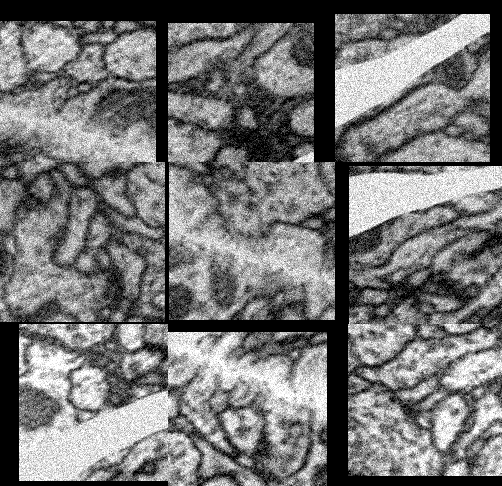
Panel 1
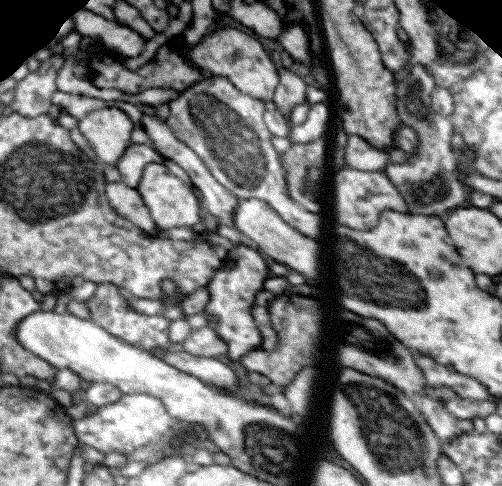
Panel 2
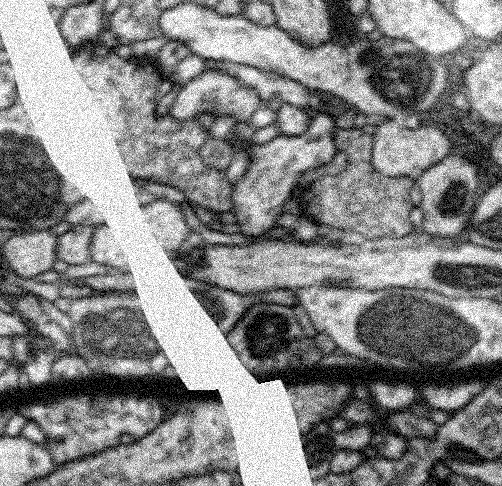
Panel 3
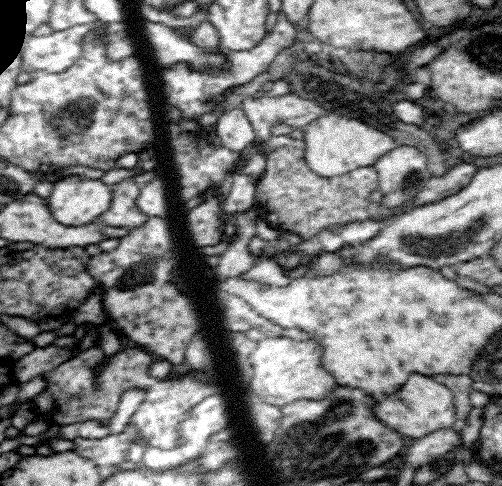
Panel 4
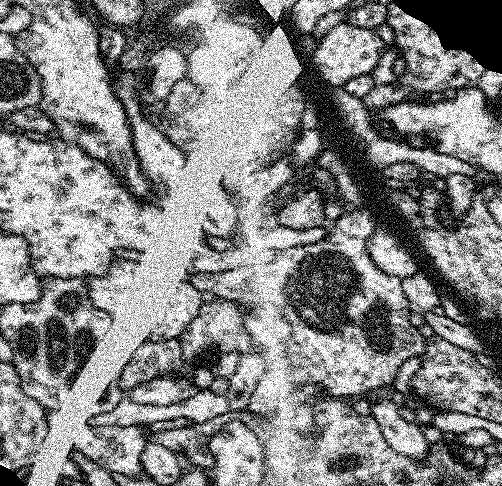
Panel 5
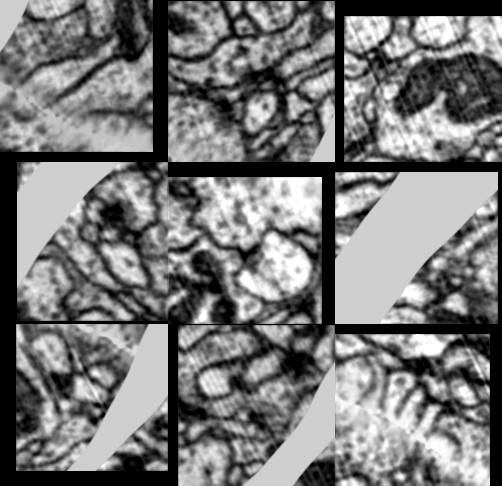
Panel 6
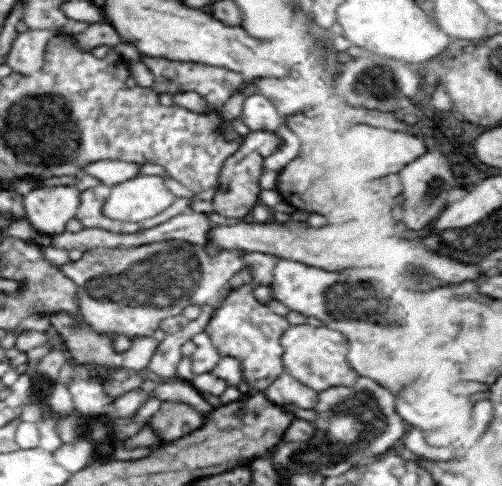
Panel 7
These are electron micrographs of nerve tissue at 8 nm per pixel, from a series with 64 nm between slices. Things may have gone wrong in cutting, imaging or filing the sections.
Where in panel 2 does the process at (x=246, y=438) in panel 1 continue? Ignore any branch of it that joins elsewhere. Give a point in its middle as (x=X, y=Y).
(x=408, y=139)

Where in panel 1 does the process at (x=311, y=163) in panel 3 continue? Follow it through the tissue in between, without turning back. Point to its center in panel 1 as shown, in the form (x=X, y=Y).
(x=89, y=390)

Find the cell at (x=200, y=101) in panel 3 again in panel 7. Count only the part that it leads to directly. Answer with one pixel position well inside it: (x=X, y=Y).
(x=215, y=85)

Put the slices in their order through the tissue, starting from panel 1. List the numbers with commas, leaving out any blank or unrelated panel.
1, 6, 5, 4, 7, 2, 3

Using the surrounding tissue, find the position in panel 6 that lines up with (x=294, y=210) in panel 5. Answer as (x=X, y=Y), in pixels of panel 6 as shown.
(x=61, y=347)

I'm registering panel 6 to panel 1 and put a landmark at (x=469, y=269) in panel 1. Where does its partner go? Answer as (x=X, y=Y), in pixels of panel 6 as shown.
(x=274, y=398)

